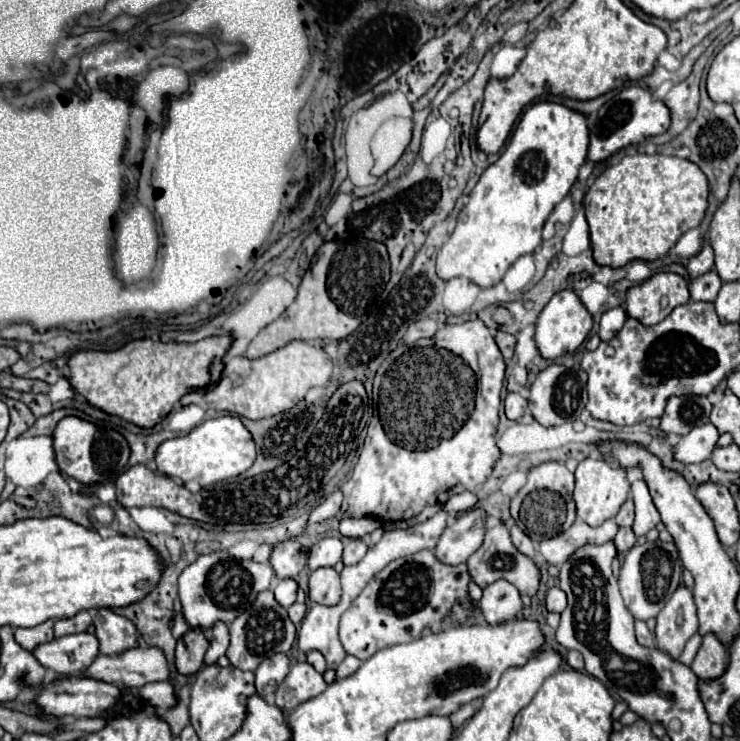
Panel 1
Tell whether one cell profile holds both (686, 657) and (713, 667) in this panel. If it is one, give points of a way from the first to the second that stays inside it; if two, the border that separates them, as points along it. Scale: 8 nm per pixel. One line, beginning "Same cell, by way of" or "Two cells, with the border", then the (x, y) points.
Two cells, with the border (691, 666), (691, 664), (694, 662), (694, 659), (696, 658), (696, 655), (698, 654), (698, 651), (700, 650), (700, 647), (702, 646), (703, 636)

